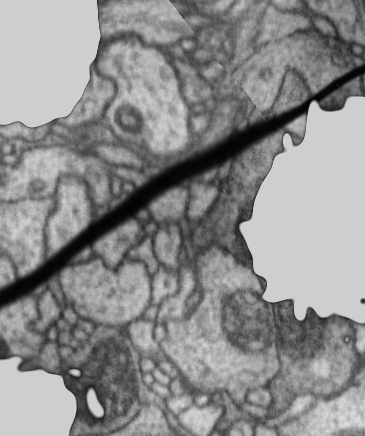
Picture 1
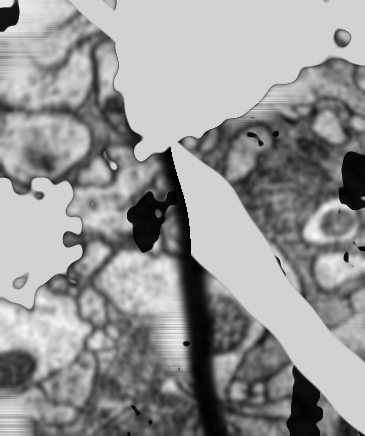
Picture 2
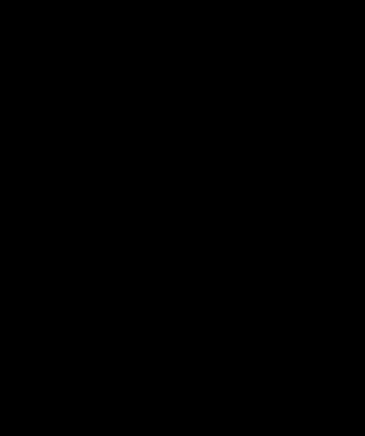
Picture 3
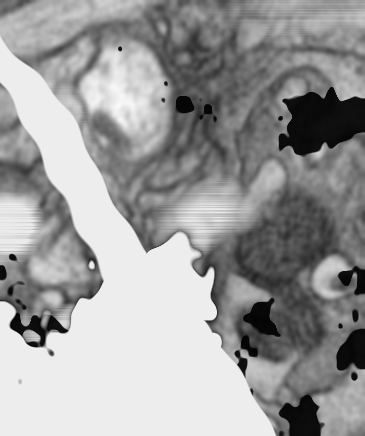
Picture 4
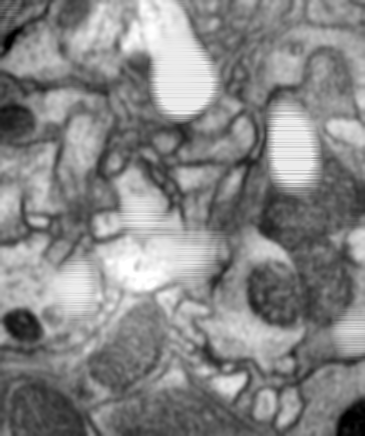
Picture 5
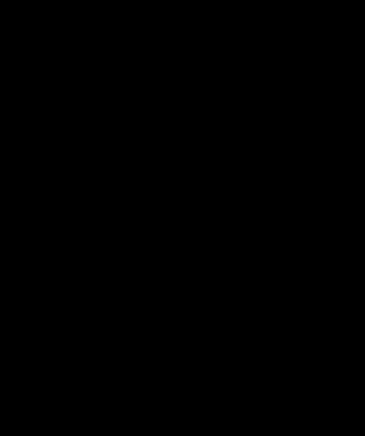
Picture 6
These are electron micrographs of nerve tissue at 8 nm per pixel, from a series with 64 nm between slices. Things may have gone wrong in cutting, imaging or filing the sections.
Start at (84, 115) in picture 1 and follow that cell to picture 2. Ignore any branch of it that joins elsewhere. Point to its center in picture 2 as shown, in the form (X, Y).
(51, 51)

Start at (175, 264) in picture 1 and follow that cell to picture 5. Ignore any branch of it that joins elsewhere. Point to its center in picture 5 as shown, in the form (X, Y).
(197, 206)

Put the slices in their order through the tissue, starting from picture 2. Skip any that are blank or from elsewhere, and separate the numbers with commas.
2, 4, 5, 1

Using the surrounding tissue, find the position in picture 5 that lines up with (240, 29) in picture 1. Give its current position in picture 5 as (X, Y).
(269, 2)

